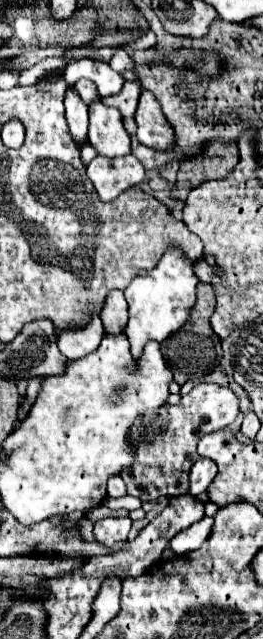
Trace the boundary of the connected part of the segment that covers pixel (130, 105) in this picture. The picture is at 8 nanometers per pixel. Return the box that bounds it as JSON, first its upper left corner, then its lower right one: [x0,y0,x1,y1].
[103,81,141,123]

